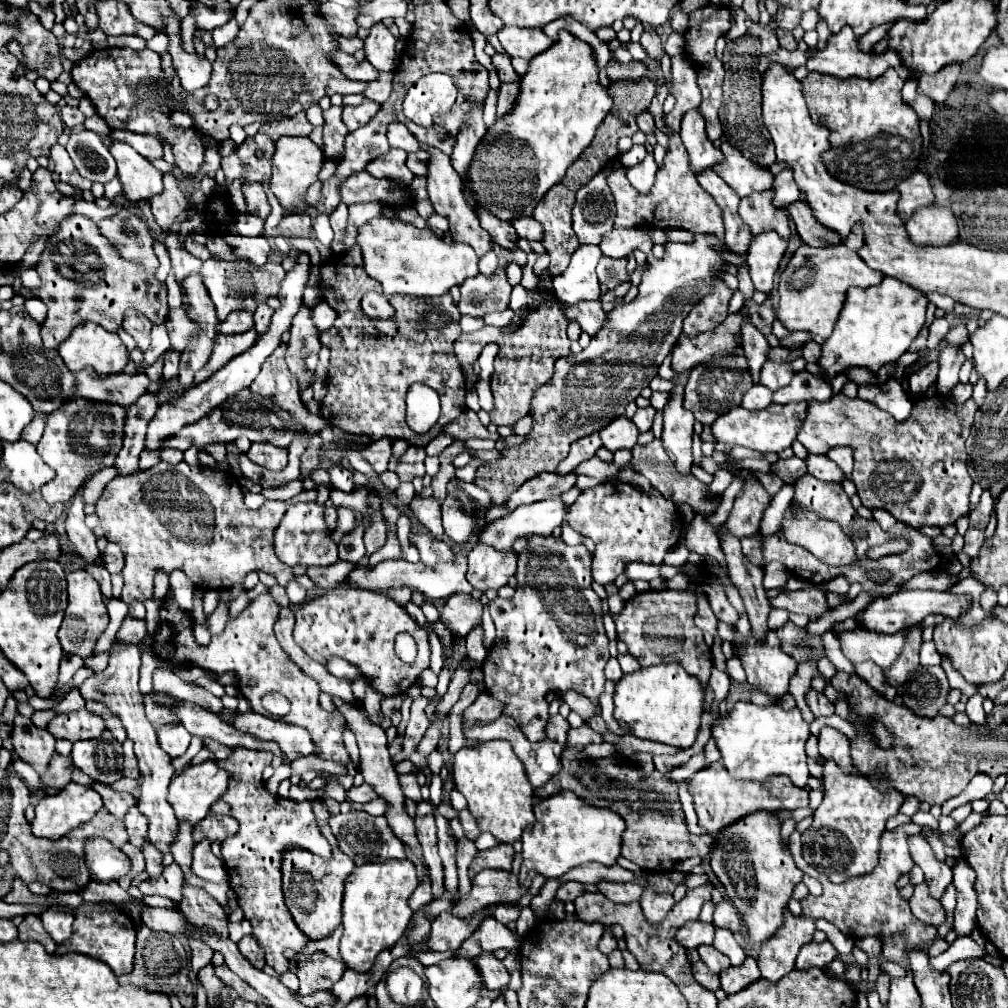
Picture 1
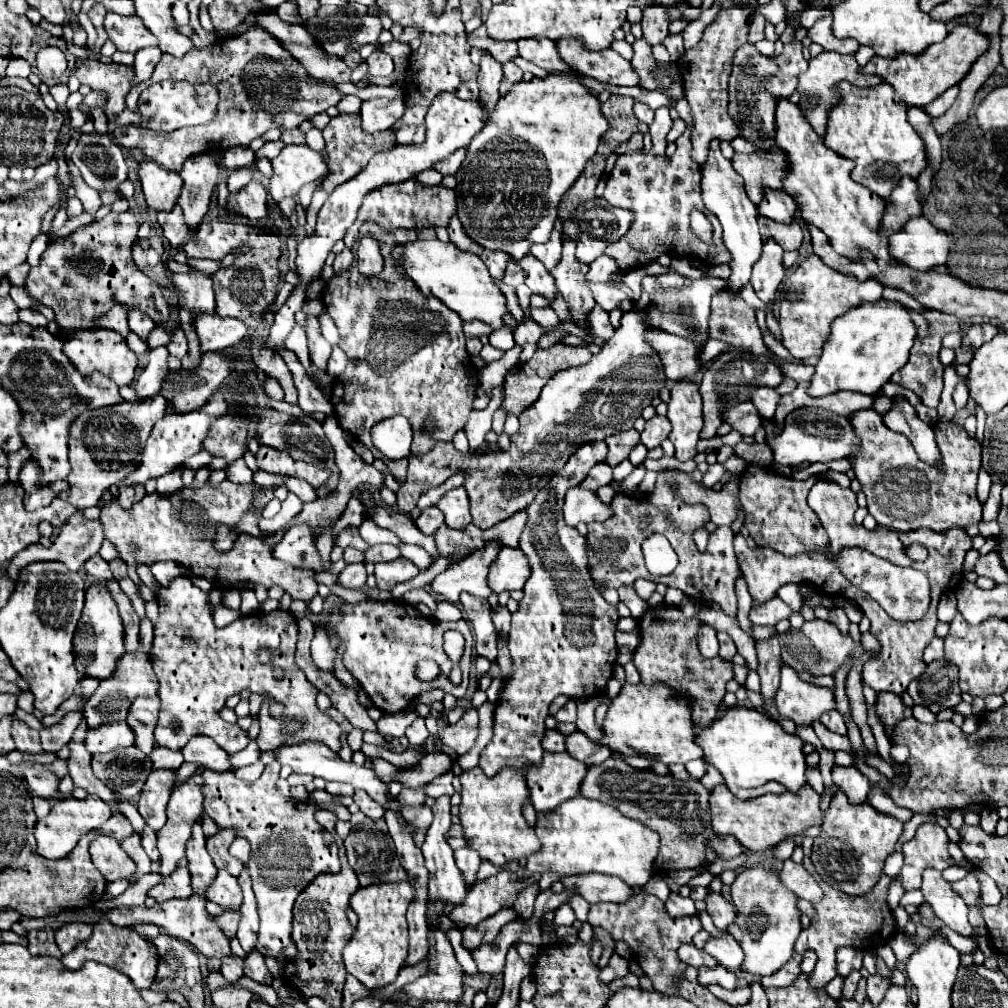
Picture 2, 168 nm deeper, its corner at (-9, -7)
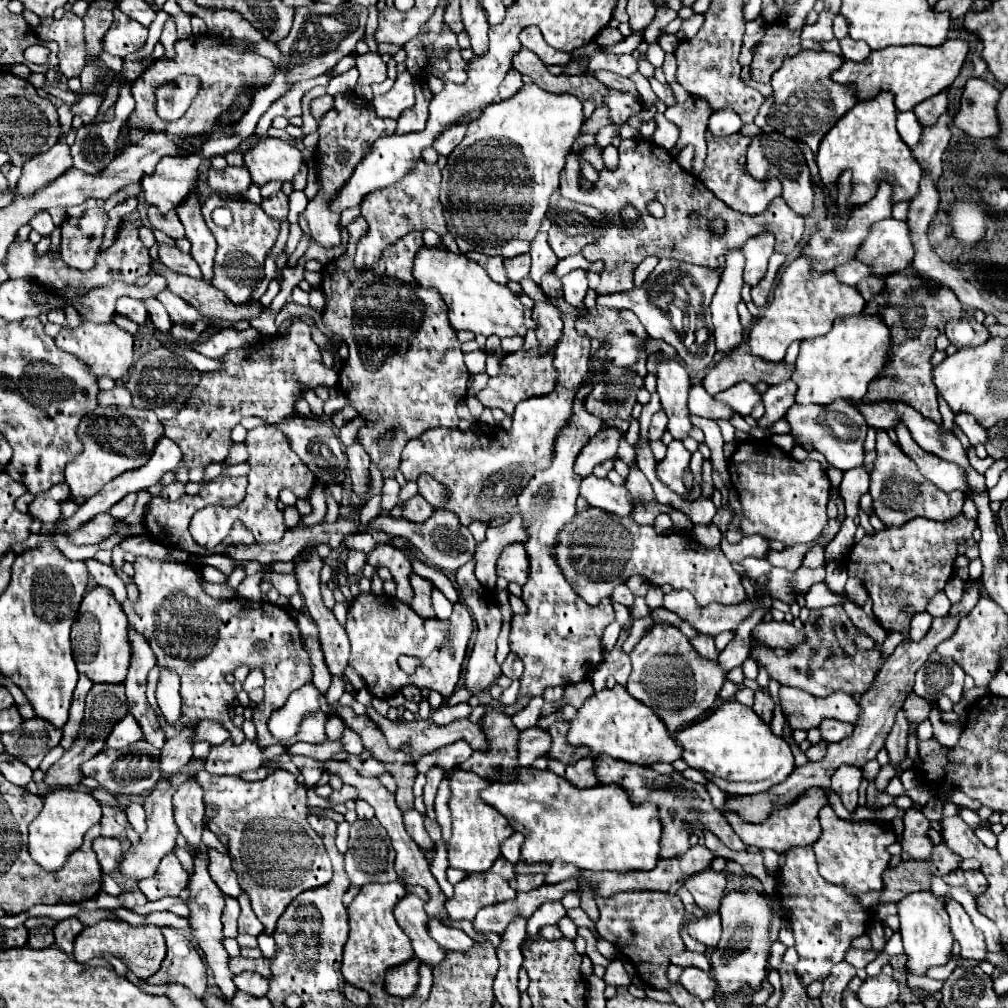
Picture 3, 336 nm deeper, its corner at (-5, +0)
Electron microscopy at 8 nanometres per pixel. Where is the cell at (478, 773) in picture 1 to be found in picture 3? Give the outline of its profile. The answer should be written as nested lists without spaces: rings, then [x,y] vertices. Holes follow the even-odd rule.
[[[461,768],[451,772],[449,808],[453,814],[453,836],[449,840],[449,866],[461,868],[469,874],[491,868],[493,862],[501,856],[501,844],[515,832],[501,812],[479,798],[479,792],[487,786],[489,782],[481,776],[475,776],[475,772],[465,772]]]

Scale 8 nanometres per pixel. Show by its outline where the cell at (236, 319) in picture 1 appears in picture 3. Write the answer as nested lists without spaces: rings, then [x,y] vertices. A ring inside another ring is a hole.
[[[161,290],[157,294],[157,300],[167,308],[173,324],[187,324],[193,326],[199,320],[199,310],[187,304],[183,298],[173,294],[171,290]]]

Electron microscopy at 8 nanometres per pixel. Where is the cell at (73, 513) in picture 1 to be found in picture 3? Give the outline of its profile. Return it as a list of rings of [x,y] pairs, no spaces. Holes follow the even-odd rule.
[[[95,558],[85,560],[85,566],[87,566],[89,574],[95,578],[95,582],[97,582],[99,586],[105,586],[105,588],[109,588],[109,590],[115,594],[117,602],[121,602],[121,604],[123,604],[123,602],[127,600],[125,582],[115,574],[115,570],[113,570],[111,566],[101,564],[101,562],[97,562]]]

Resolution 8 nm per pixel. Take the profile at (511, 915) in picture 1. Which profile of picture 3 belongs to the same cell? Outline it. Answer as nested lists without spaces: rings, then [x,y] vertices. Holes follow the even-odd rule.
[[[517,874],[517,876],[511,880],[511,886],[513,886],[517,892],[525,892],[525,890],[537,888],[539,884],[543,884],[543,880],[545,880],[543,874]]]

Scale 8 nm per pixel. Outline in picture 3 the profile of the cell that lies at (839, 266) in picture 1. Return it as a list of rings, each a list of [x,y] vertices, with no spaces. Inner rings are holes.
[[[803,254],[785,268],[773,292],[773,300],[761,310],[759,318],[755,320],[749,332],[751,354],[769,362],[781,362],[791,342],[823,336],[831,330],[835,318],[859,314],[863,308],[865,308],[865,300],[857,288],[839,282],[835,272],[825,272],[815,276],[813,258]]]

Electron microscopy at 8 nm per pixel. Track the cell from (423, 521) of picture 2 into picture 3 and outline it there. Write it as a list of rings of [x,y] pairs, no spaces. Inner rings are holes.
[[[421,494],[407,500],[407,504],[403,508],[403,518],[411,520],[411,522],[419,522],[419,524],[423,520],[431,518],[431,514],[433,514],[433,508],[431,508],[431,504],[427,504],[427,500]]]

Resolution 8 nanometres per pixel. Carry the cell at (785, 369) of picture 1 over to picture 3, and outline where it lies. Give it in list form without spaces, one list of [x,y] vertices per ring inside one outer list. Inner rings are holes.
[[[739,382],[739,384],[719,392],[715,398],[725,402],[725,404],[731,404],[731,408],[735,408],[735,412],[741,414],[741,416],[751,414],[755,404],[759,404],[763,400],[761,392],[749,382]]]

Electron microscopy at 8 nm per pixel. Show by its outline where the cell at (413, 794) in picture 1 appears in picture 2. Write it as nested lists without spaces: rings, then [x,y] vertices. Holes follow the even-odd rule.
[[[417,805],[417,807],[403,807],[401,809],[401,815],[403,819],[409,821],[411,827],[415,829],[427,829],[431,825],[431,809],[427,805]]]

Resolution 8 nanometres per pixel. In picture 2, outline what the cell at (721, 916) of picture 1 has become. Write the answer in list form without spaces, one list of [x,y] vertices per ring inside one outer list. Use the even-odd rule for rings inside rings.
[[[709,891],[705,895],[705,911],[711,915],[715,927],[721,931],[725,931],[727,925],[731,925],[735,915],[737,915],[733,903],[727,901],[723,897],[723,893],[715,893],[715,891]]]

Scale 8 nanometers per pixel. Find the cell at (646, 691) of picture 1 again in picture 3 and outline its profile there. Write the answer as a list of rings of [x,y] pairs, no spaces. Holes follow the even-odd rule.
[[[621,684],[595,692],[579,708],[575,720],[571,722],[567,740],[573,746],[583,744],[595,754],[609,754],[613,758],[645,766],[653,762],[675,762],[683,756],[683,748],[679,748],[677,740],[655,710],[635,700]]]

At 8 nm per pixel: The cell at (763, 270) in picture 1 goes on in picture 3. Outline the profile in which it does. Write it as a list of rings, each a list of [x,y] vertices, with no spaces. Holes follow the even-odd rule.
[[[765,232],[763,236],[755,236],[747,240],[747,244],[743,244],[743,252],[747,256],[743,280],[749,286],[755,286],[767,274],[767,264],[773,254],[773,244],[775,244],[775,238],[769,232]]]

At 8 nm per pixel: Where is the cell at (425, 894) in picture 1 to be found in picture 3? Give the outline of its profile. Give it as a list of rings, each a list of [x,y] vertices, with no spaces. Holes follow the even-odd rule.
[[[413,956],[411,960],[389,968],[385,974],[385,990],[401,998],[411,996],[419,984],[419,966],[421,966],[421,960]]]

